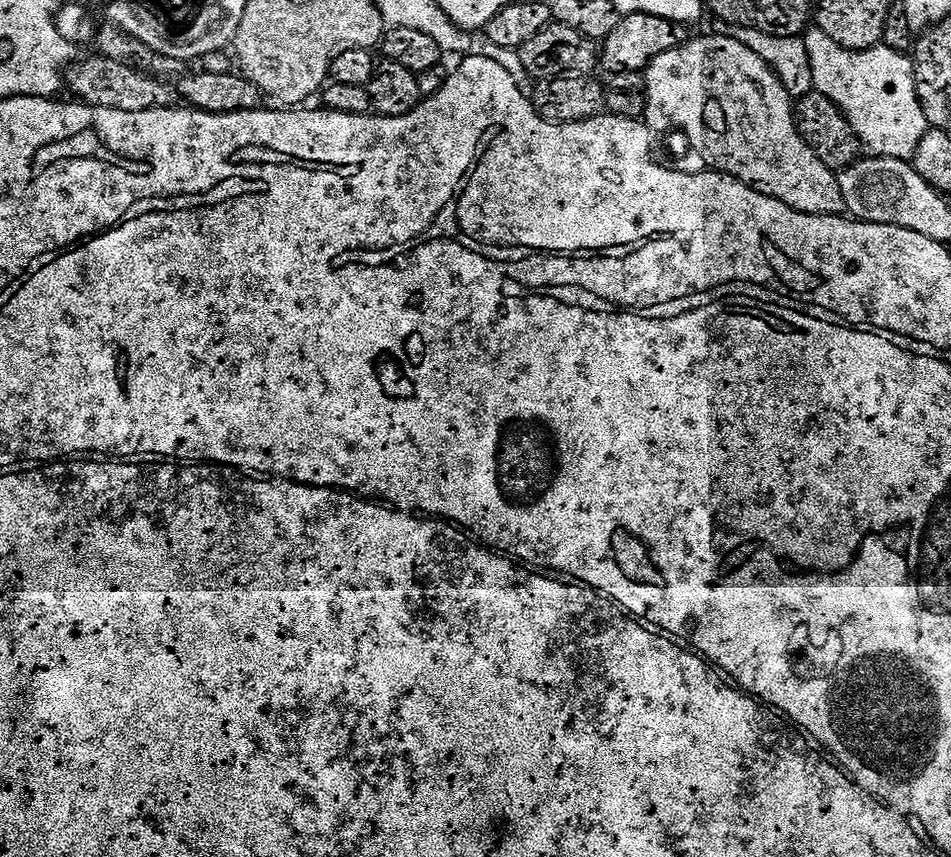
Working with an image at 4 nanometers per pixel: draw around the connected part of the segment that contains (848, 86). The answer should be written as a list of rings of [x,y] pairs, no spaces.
[[[813,31],[810,37],[812,87],[840,107],[856,139],[872,156],[911,161],[918,142],[929,130],[922,96],[916,93],[916,72],[900,52],[877,46],[865,52],[851,52],[838,46],[826,33]]]

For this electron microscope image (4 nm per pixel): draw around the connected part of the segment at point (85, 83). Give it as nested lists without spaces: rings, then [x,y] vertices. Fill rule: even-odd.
[[[89,55],[79,59],[64,70],[64,83],[67,89],[72,90],[73,96],[81,103],[92,105],[95,108],[108,108],[114,110],[126,110],[127,113],[140,113],[146,107],[168,106],[177,103],[179,99],[177,89],[170,88],[164,83],[154,79],[133,65],[104,57]],[[104,64],[100,70],[102,76],[84,76],[84,66],[96,66]]]

